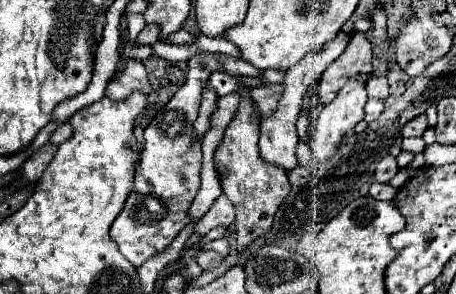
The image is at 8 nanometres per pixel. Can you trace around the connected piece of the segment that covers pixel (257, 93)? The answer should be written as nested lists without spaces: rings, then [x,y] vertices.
[[[281,83],[261,85],[261,87],[255,87],[251,89],[251,97],[257,105],[257,111],[259,111],[259,117],[267,117],[275,107],[277,107],[277,101],[281,99],[283,95],[283,85]]]

